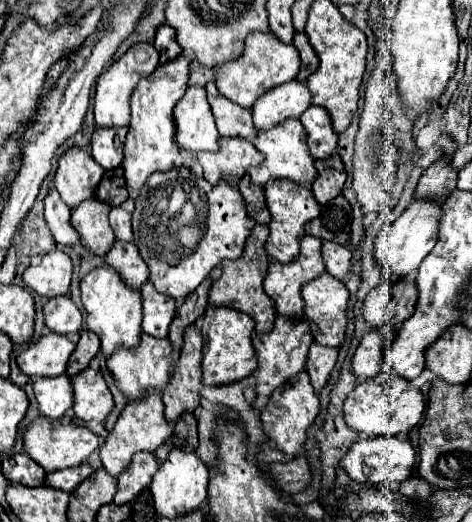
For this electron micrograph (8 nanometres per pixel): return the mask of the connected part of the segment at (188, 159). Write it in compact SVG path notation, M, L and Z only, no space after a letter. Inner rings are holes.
M163 24L155 34L155 50L159 50L161 66L155 68L155 74L143 78L135 92L131 94L131 124L125 140L125 158L123 170L127 180L129 198L137 198L139 190L147 186L147 178L155 172L167 172L177 168L191 168L197 164L197 154L183 150L175 142L175 118L173 108L183 98L189 80L189 60L181 54L181 46L175 40L175 28ZM179 56L179 58L177 58Z

